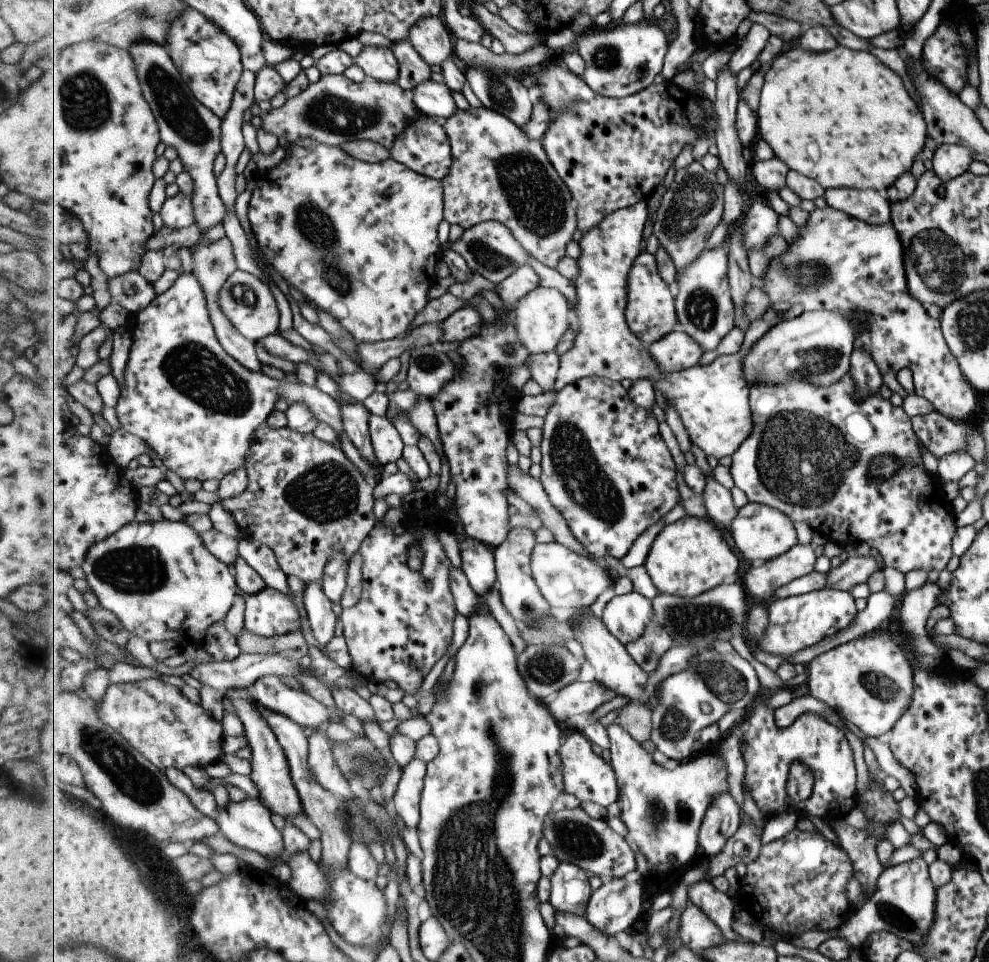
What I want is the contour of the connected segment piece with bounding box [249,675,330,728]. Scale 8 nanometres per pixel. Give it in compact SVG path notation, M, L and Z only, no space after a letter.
M279 676L259 678L249 690L257 703L272 712L291 718L301 727L326 728L330 723L326 705L303 689L288 686Z

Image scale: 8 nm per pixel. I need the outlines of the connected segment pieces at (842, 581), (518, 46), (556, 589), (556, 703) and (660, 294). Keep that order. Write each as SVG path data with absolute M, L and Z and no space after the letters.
M851 554L845 562L837 568L830 568L826 573L826 582L821 589L836 589L839 591L849 591L855 584L865 583L873 572L883 568L880 556L877 560L872 556L858 556Z
M469 3L472 14L480 20L487 32L502 43L506 53L521 55L546 44L546 38L539 33L523 33L516 30L480 3Z
M558 541L537 544L532 555L532 572L545 599L553 607L589 610L609 588L615 586L614 572L603 562L589 555L578 554Z
M575 682L557 692L557 698L549 703L550 712L559 721L566 721L576 714L591 714L609 700L610 688L599 682Z
M644 251L635 262L630 274L630 304L626 318L631 331L651 347L655 342L665 339L678 322L677 294L673 286L659 274L658 260L655 254Z

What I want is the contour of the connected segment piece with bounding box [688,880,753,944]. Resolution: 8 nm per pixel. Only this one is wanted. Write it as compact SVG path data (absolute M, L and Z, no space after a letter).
M697 881L688 889L688 903L701 908L725 934L729 941L740 944L753 943L742 938L732 928L735 918L735 902L731 894L719 891L711 881Z

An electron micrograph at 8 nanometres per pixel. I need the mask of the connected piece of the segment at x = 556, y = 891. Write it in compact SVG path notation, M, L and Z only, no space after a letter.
M561 862L551 878L550 902L556 911L586 917L586 906L593 893L589 877L585 870L574 863Z

